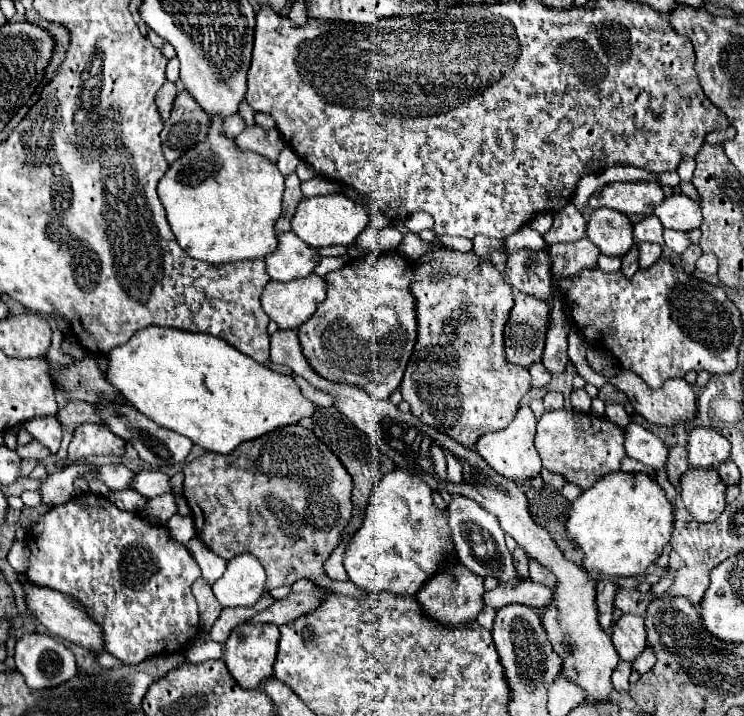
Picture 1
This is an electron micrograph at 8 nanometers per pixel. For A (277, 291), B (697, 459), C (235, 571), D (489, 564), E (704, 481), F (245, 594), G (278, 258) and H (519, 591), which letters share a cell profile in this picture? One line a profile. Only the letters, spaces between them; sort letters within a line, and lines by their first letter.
A
B
C F
D
E
G
H

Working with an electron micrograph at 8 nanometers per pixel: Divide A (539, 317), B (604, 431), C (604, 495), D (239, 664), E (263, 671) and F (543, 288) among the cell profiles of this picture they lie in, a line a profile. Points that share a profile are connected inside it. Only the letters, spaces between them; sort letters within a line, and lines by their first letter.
A
B
C
D E
F

